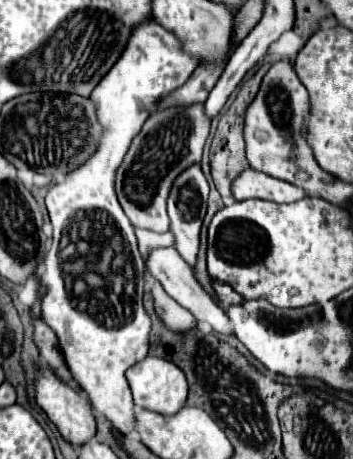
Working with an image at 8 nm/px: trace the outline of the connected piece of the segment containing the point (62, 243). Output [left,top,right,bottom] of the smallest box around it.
[41,18,197,436]

